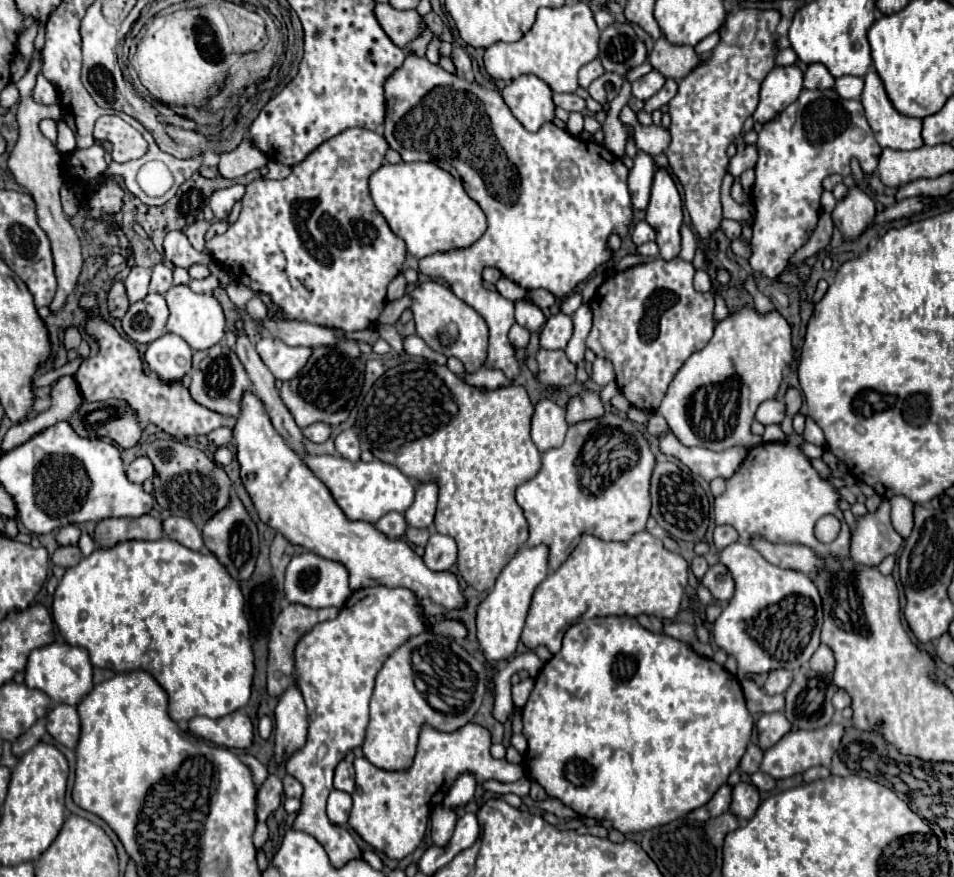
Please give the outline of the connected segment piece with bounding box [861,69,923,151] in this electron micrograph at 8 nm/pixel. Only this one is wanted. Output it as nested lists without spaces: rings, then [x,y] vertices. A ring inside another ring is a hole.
[[[869,69],[863,79],[865,79],[865,87],[861,93],[861,103],[865,109],[865,117],[867,117],[873,133],[875,133],[877,143],[881,147],[889,147],[889,149],[897,149],[897,151],[909,151],[909,149],[921,147],[923,145],[923,141],[921,141],[921,119],[905,117],[893,107],[893,103],[889,101],[887,93],[885,93],[883,81],[875,69]]]

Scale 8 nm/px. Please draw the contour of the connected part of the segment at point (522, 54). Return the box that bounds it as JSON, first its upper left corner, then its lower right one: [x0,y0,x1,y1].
[485,3,599,93]

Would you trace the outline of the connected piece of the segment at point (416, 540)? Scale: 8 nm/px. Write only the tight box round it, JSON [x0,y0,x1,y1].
[405,527,431,547]

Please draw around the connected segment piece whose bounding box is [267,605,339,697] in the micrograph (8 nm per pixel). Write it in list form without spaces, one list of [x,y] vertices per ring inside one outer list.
[[[289,605],[283,609],[275,621],[275,627],[271,631],[269,639],[269,665],[267,665],[267,691],[273,697],[279,697],[291,683],[293,683],[293,671],[295,671],[295,661],[293,661],[293,651],[299,639],[309,633],[317,623],[335,619],[339,615],[339,609],[327,607],[327,609],[305,609],[303,605]]]

